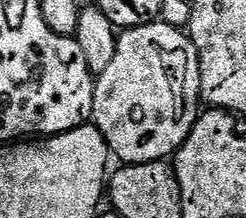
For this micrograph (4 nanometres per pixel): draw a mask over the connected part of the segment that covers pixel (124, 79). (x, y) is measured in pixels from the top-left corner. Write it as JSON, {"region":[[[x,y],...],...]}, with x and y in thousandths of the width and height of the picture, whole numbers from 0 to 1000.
{"region":[[[654,92],[593,101],[581,119],[500,133],[480,156],[472,257],[455,257],[455,294],[439,294],[439,312],[394,344],[382,381],[374,560],[423,624],[451,711],[476,739],[484,725],[484,748],[549,761],[589,743],[654,743],[720,711],[728,679],[756,651],[756,628],[805,550],[817,440],[805,229],[768,151]]]}

